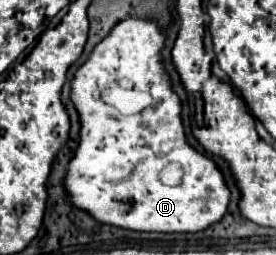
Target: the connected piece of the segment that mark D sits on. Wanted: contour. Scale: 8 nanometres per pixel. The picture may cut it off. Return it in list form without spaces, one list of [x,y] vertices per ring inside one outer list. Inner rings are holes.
[[[128,18],[118,22],[112,32],[94,48],[90,58],[76,70],[72,82],[72,100],[80,114],[82,130],[78,150],[68,164],[64,186],[70,194],[70,202],[90,212],[98,222],[146,232],[198,232],[224,216],[230,190],[214,160],[186,144],[180,120],[180,98],[174,94],[160,60],[162,46],[164,34],[154,22]],[[110,82],[116,82],[125,89],[148,92],[152,96],[152,104],[134,116],[120,114],[114,106],[102,100],[102,92]],[[164,166],[172,168],[172,176],[183,176],[182,182],[176,186],[162,184],[160,172]]]

